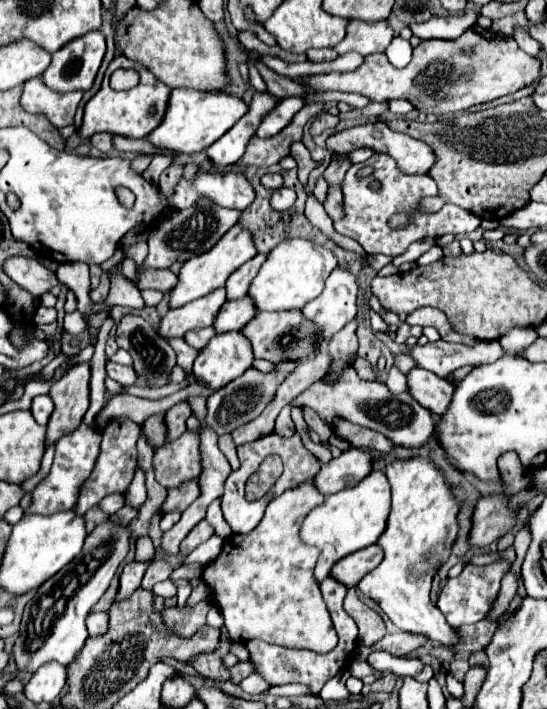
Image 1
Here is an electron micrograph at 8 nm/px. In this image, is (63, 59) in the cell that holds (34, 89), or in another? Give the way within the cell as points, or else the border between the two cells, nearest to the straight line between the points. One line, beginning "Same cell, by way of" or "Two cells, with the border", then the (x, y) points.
Two cells, with the border (40, 77), (42, 79), (42, 82), (46, 84), (48, 88), (51, 88), (53, 91), (59, 93), (68, 93), (73, 91), (84, 92)

